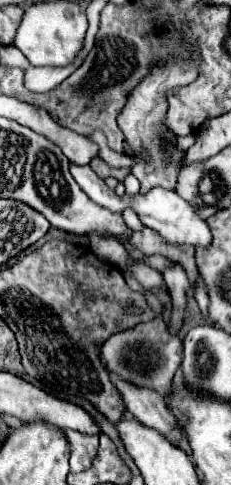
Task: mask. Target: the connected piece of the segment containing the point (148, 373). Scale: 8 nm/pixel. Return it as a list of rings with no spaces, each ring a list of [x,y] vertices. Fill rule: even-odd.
[[[156,317],[150,323],[140,323],[134,329],[116,333],[102,347],[104,349],[100,351],[100,355],[104,359],[104,365],[110,371],[114,371],[116,375],[120,375],[122,379],[126,379],[138,387],[156,389],[162,395],[170,391],[172,379],[182,363],[182,357],[180,357],[182,341],[176,335],[168,333],[162,317]]]

